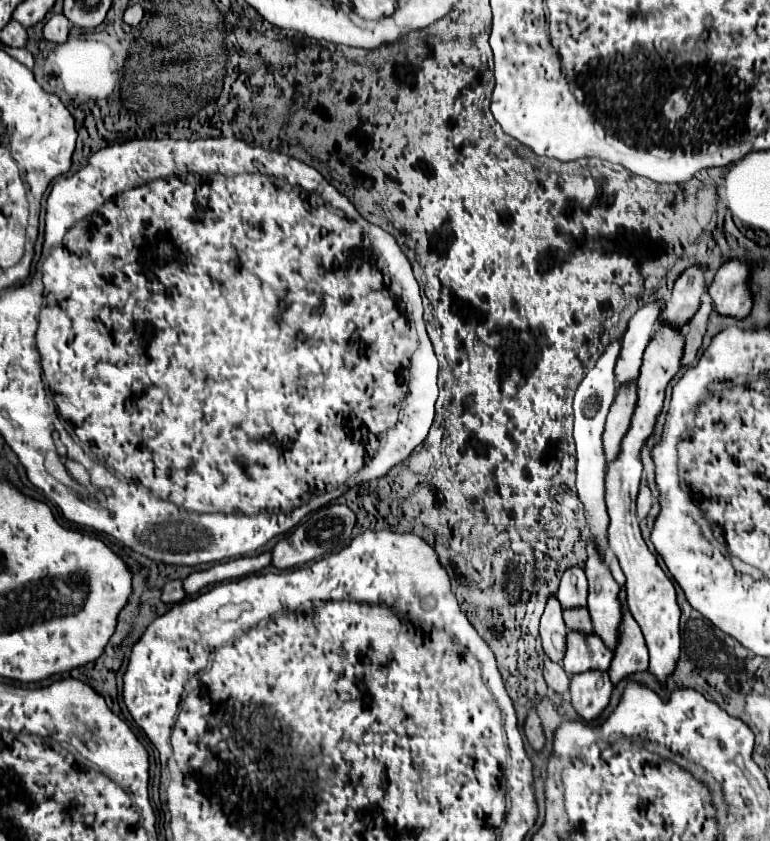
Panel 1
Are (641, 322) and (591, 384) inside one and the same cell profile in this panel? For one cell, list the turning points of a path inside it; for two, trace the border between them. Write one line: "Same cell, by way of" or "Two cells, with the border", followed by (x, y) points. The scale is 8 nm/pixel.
Two cells, with the border (619, 386), (616, 385), (615, 366), (617, 360), (619, 359), (619, 354), (622, 348), (624, 338), (623, 334)

